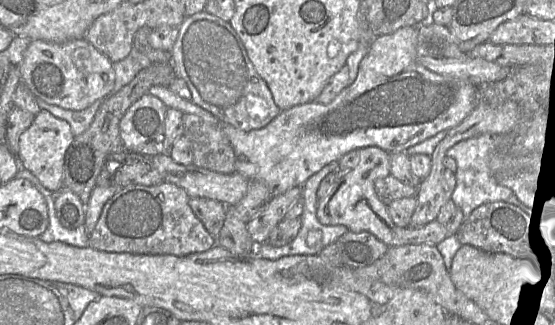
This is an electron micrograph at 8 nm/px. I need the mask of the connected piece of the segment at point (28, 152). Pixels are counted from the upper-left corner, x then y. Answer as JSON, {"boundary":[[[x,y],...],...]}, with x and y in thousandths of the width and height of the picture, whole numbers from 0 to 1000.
{"boundary":[[[74,335],[61,354],[54,391],[36,415],[32,492],[83,582],[101,594],[110,585],[117,471],[132,428],[133,415],[123,375]]]}

